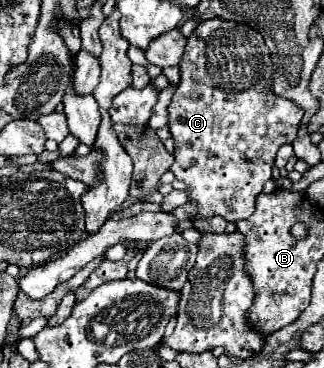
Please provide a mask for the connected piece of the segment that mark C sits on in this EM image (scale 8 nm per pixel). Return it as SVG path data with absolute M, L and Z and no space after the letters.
M211 18L211 20L205 20L201 22L195 32L189 36L187 40L187 46L185 46L185 54L179 62L179 74L181 74L181 82L173 94L173 102L169 106L169 132L171 132L171 138L175 142L175 162L171 164L171 172L175 176L175 180L181 180L183 184L187 184L185 192L189 194L189 202L193 202L197 206L195 214L191 214L193 220L199 220L199 218L211 218L211 216L223 216L225 220L229 222L237 222L237 220L243 220L247 216L251 216L255 212L255 200L257 196L261 194L263 190L263 184L267 180L271 180L271 168L275 164L275 154L279 150L279 146L283 144L291 144L295 138L297 138L297 130L299 130L299 122L303 118L305 112L301 112L299 106L295 106L293 102L281 98L281 96L275 96L273 92L269 92L269 84L271 84L271 76L273 76L273 66L271 66L271 56L269 56L269 48L265 46L265 40L263 36L249 28L247 24L239 24L239 22L229 22L229 20L221 20L221 18Z

